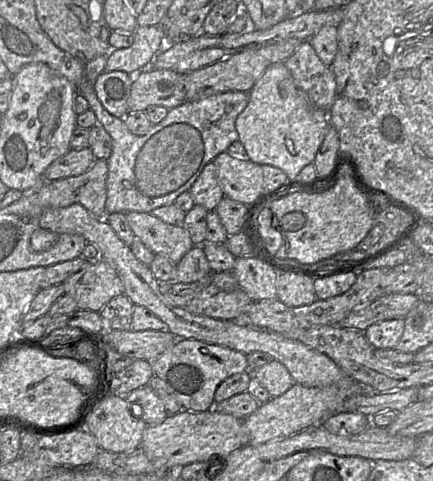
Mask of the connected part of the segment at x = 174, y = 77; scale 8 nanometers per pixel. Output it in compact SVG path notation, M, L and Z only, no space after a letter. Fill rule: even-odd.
M150 67L132 71L129 74L133 81L128 99L129 112L145 111L152 105L169 110L183 104L186 102L185 75Z

